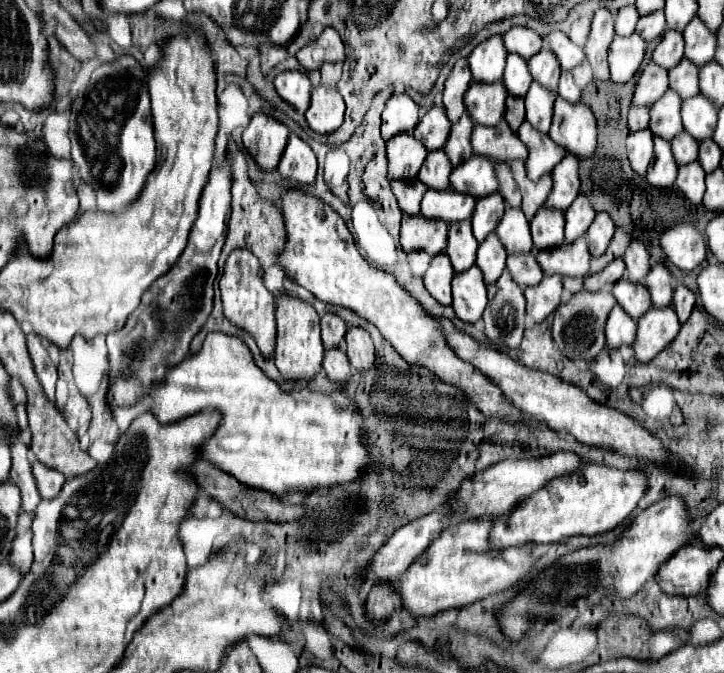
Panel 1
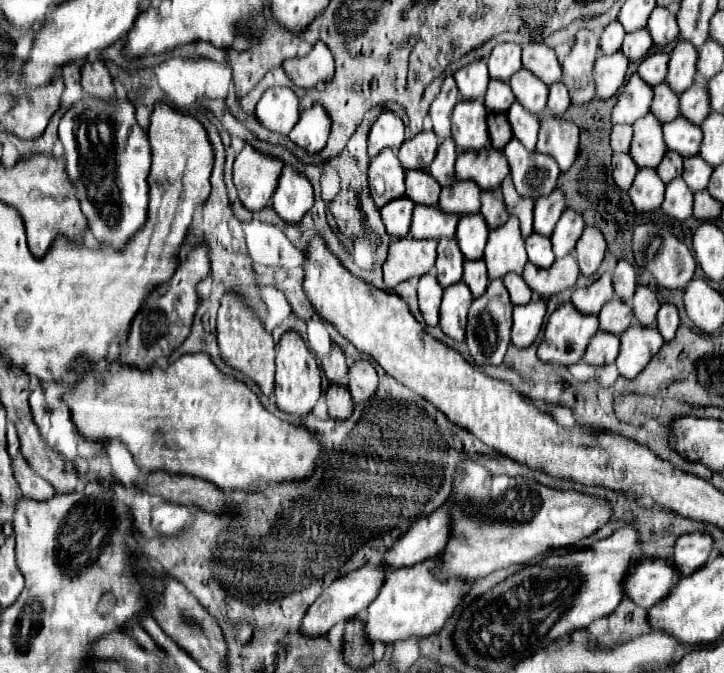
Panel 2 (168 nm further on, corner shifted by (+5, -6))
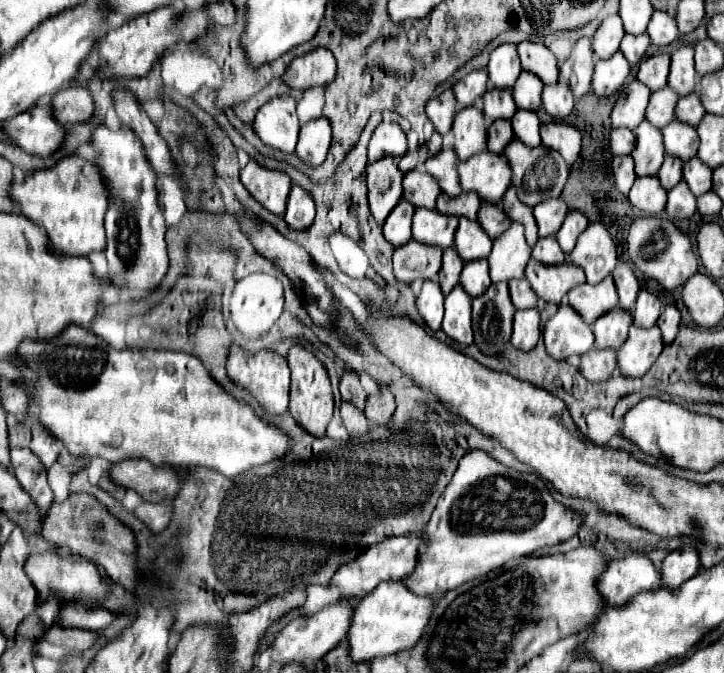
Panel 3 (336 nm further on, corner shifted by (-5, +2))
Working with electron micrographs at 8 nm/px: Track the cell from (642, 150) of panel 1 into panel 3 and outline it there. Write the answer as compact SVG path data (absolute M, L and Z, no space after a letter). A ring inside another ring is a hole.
M615 156L613 158L613 176L617 182L617 188L627 194L631 190L631 184L635 182L635 162L631 156Z

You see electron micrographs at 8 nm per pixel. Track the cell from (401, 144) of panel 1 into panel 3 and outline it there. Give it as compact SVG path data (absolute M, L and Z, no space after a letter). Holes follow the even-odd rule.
M383 156L367 168L367 188L369 188L369 206L377 222L389 216L391 208L403 196L403 172L397 166L395 156Z

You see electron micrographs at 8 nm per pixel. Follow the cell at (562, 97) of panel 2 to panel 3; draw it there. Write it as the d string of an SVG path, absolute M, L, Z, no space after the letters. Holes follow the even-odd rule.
M563 82L545 86L543 88L543 108L557 120L569 116L573 110L571 88L567 88L567 84L563 84Z

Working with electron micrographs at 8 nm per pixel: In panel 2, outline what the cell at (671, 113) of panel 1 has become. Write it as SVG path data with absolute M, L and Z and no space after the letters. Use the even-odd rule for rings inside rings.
M651 112L633 124L633 140L629 154L637 168L659 166L665 154L665 142L661 140L661 124L657 124L657 118Z

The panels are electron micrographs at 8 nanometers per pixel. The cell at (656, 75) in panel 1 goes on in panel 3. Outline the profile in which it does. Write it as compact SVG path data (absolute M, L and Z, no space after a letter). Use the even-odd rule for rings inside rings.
M633 80L617 98L611 124L613 128L631 128L635 130L645 120L645 110L649 104L651 90L645 84L639 84L639 80Z

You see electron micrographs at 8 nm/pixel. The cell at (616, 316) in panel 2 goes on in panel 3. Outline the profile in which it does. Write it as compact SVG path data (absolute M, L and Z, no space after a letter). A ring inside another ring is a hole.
M621 308L609 310L607 314L599 316L593 324L595 348L619 348L627 338L631 324L631 312L621 312Z

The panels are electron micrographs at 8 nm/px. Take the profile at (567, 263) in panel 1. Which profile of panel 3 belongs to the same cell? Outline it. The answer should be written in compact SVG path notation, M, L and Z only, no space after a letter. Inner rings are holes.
M529 260L525 278L529 280L531 288L539 298L545 302L559 304L561 298L575 286L585 282L583 268L575 268L575 264L559 264L559 266L545 266L537 260Z

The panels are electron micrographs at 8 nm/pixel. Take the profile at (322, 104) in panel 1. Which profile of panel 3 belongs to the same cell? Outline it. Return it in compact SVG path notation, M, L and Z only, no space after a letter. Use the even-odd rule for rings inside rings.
M325 116L309 120L307 124L301 126L297 156L311 166L319 166L327 156L329 144L331 144L331 122Z

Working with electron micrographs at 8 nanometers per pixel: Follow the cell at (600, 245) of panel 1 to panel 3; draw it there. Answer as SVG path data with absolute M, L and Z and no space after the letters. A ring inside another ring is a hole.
M589 224L579 236L575 250L569 254L569 260L585 270L589 284L597 284L609 276L615 268L615 258L615 242L603 224Z

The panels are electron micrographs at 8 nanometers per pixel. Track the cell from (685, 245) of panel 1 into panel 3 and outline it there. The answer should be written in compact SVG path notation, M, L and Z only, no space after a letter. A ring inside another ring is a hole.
M645 216L633 220L627 236L629 256L635 262L635 266L649 278L655 278L663 290L673 292L679 284L687 282L699 268L699 258L693 252L693 244L689 236L685 236L671 220L657 218L657 216Z

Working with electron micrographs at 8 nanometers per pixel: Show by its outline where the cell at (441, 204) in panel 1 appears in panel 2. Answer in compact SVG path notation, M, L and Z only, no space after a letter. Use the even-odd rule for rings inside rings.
M415 206L409 236L413 240L453 238L457 220L459 220L459 216L445 216L445 212L437 212L437 208Z

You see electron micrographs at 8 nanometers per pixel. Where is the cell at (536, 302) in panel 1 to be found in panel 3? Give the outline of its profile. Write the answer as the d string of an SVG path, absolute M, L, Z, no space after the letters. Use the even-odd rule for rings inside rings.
M539 308L517 310L513 318L513 346L529 352L541 338L541 312Z

